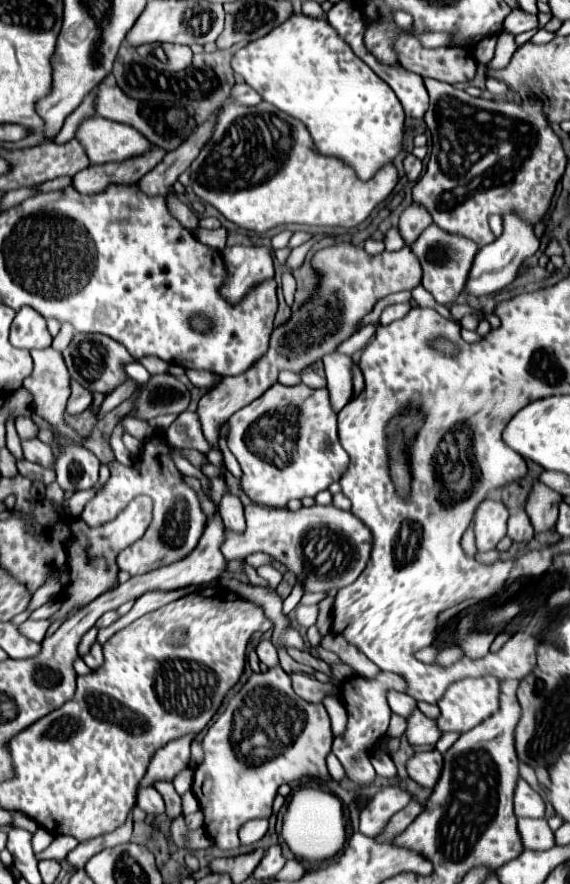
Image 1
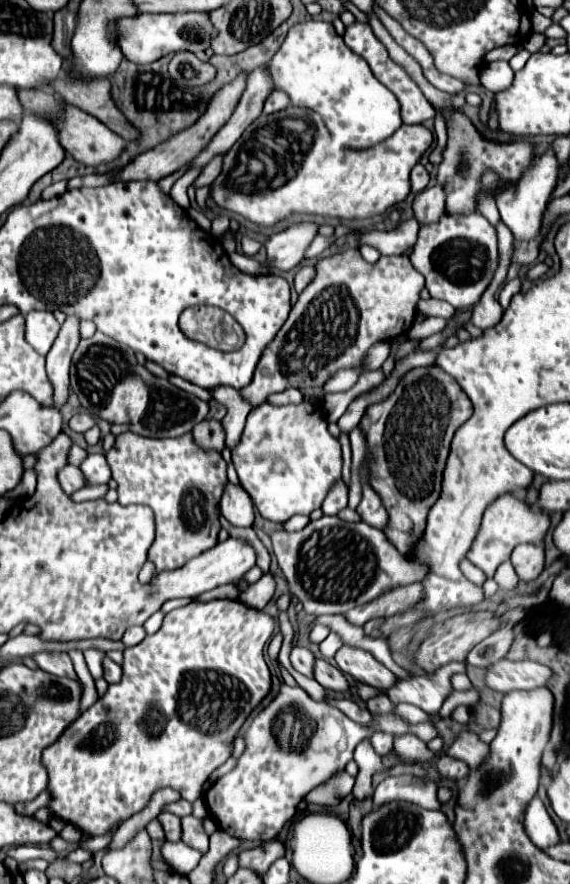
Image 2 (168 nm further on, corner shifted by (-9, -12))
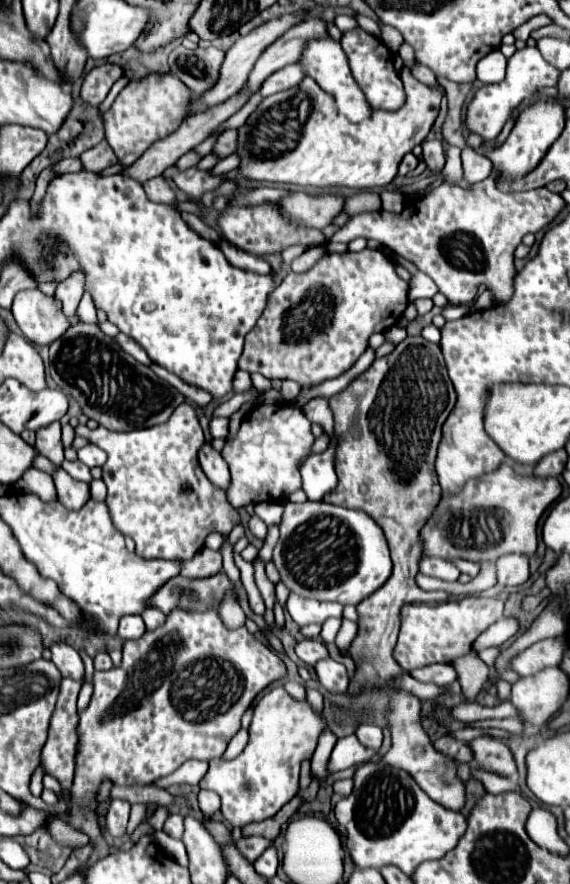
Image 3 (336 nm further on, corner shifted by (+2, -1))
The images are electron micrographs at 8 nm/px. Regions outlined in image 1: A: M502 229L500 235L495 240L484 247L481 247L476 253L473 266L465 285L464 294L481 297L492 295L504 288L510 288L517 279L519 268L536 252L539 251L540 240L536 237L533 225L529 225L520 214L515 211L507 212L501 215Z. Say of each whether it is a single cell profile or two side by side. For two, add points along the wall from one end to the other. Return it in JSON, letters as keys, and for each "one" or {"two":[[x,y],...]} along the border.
{"A":"one"}

